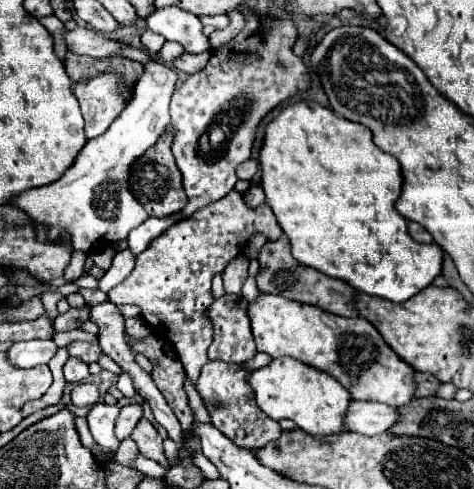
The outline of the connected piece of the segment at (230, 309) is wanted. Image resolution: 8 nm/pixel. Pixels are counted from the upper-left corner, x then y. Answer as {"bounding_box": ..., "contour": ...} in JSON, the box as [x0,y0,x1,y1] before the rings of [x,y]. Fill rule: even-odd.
{"bounding_box":[208,294,256,364],"contour":[[[224,294],[210,306],[214,340],[208,348],[210,360],[228,364],[246,362],[256,354],[256,342],[248,318],[248,302],[234,294]]]}

